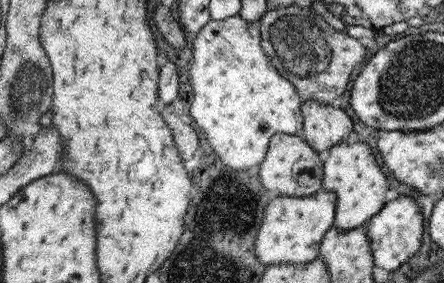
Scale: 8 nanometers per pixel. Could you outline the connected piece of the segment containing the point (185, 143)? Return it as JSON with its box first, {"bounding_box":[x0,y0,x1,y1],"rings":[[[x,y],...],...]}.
{"bounding_box":[160,104,197,161],"rings":[[[171,104],[160,109],[161,117],[169,126],[181,161],[189,159],[193,155],[197,145],[197,132],[189,123],[183,123],[182,117],[176,115]]]}

